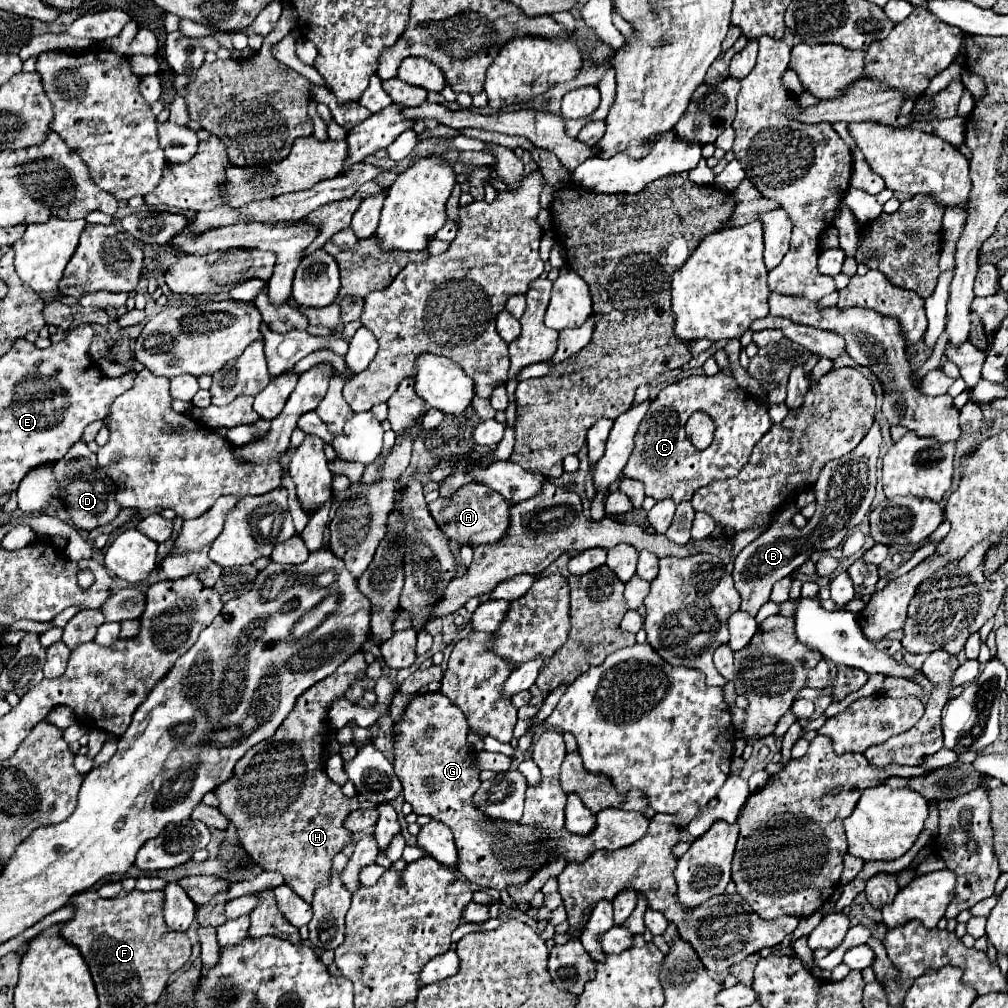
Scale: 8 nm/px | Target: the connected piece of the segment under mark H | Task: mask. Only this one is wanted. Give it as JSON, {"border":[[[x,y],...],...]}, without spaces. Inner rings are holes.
{"border":[[[359,651],[339,665],[333,675],[307,689],[275,731],[275,737],[247,751],[235,765],[235,777],[213,791],[219,799],[219,811],[237,829],[237,837],[251,859],[263,871],[281,873],[285,885],[307,903],[311,903],[315,887],[329,881],[333,855],[351,841],[351,833],[343,829],[343,819],[359,809],[359,799],[345,797],[341,787],[327,777],[323,755],[335,737],[325,717],[331,705],[357,681],[361,681],[363,691],[375,689],[375,679],[367,677],[365,669],[367,663]]]}

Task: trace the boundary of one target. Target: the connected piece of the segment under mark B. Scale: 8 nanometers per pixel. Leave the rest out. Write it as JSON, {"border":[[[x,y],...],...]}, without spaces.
{"border":[[[873,421],[869,433],[851,453],[823,467],[823,473],[813,485],[817,511],[803,529],[797,529],[789,521],[779,523],[777,517],[761,537],[757,537],[737,555],[733,579],[735,589],[741,595],[741,609],[749,611],[751,615],[757,615],[759,607],[769,601],[769,593],[775,581],[787,577],[815,551],[829,551],[841,545],[841,541],[851,533],[851,529],[863,521],[863,517],[871,511],[871,503],[875,497],[875,481],[877,481],[875,463],[879,455],[879,443],[881,443],[881,427],[879,421]]]}

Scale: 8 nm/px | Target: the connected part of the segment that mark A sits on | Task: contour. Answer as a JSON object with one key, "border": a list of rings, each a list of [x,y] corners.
{"border":[[[467,483],[467,485],[459,487],[451,497],[445,497],[445,499],[439,497],[429,503],[429,513],[435,519],[435,523],[439,525],[439,529],[451,541],[459,543],[459,547],[493,545],[499,539],[507,537],[509,511],[511,511],[511,505],[503,497],[499,497],[499,493],[495,493],[493,489],[489,489],[487,485],[481,485],[481,483]]]}

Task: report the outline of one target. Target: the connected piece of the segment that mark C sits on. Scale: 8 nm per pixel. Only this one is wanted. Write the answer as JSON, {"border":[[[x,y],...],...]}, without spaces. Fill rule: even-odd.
{"border":[[[719,371],[713,377],[707,377],[707,375],[685,377],[677,383],[663,387],[661,393],[651,401],[651,407],[649,407],[649,411],[647,411],[645,419],[641,421],[639,431],[635,435],[635,447],[629,457],[629,463],[623,469],[623,475],[629,479],[641,481],[645,485],[645,495],[649,495],[657,501],[665,499],[665,497],[671,497],[675,503],[691,501],[691,497],[697,489],[701,489],[713,481],[739,475],[743,465],[749,461],[753,447],[771,429],[771,425],[773,425],[773,421],[767,415],[767,405],[755,403],[753,395],[747,393],[745,389],[741,389],[731,375],[725,375],[723,371]],[[693,411],[705,411],[715,421],[716,430],[713,442],[703,451],[693,447],[685,435],[685,421],[689,419],[689,415]]]}

